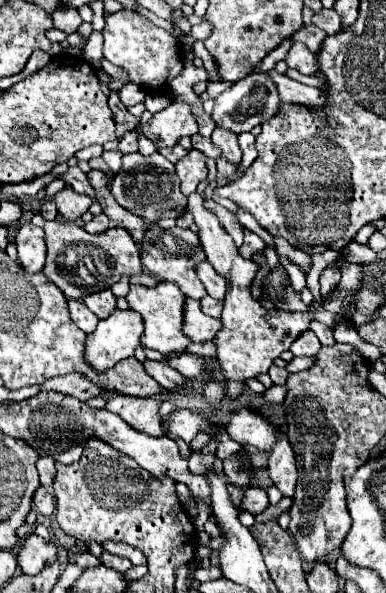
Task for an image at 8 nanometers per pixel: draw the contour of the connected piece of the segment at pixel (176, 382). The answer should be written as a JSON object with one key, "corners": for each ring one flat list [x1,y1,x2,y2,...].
{"corners":[[144,360,146,368,148,368,148,374,166,390,170,392,176,392,180,384,186,382,186,378,182,378,174,368,170,368,170,364,166,364,164,360,162,362,152,362,152,360]]}

